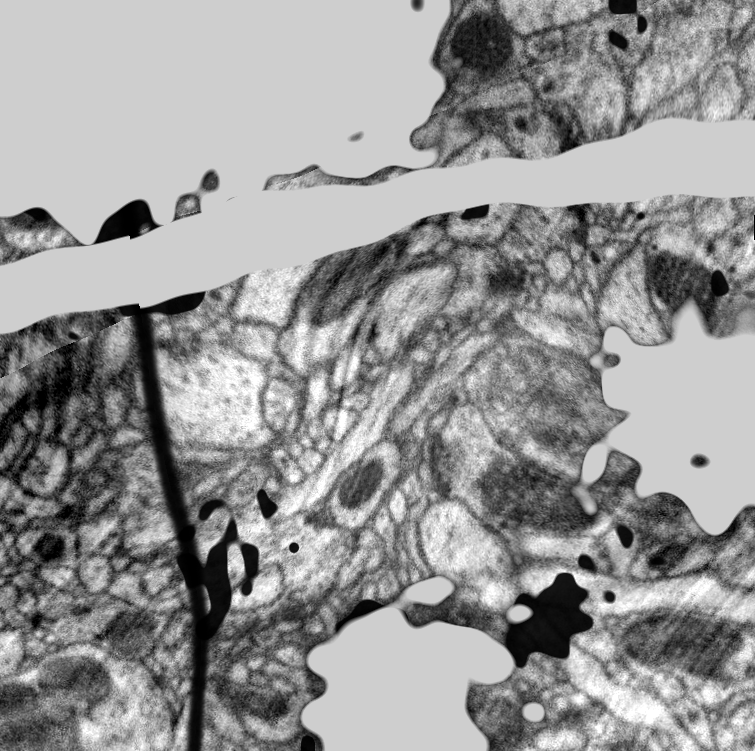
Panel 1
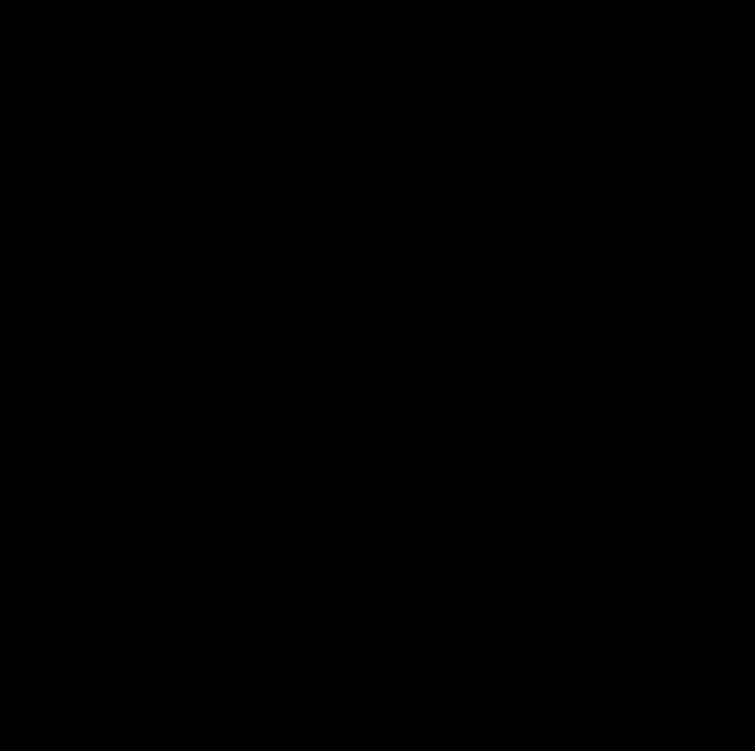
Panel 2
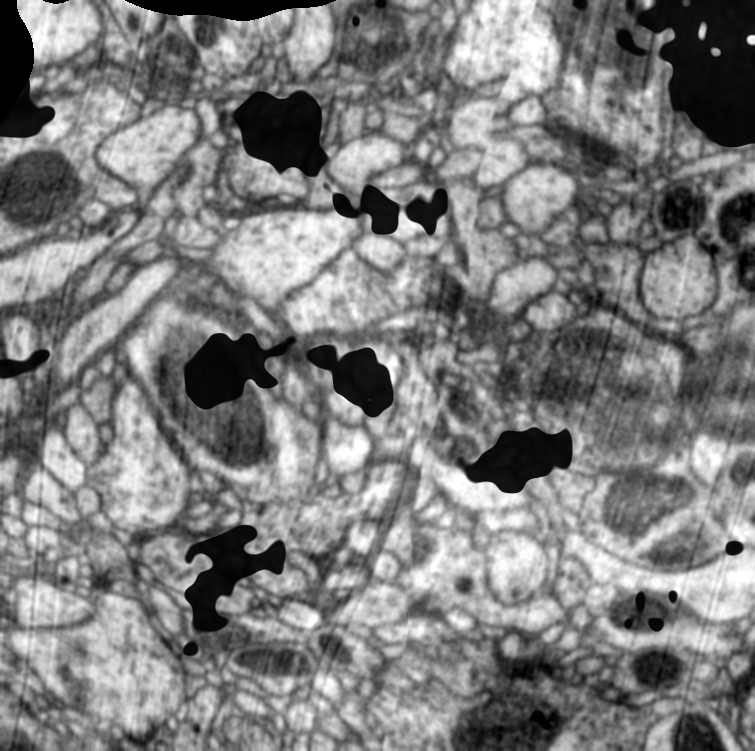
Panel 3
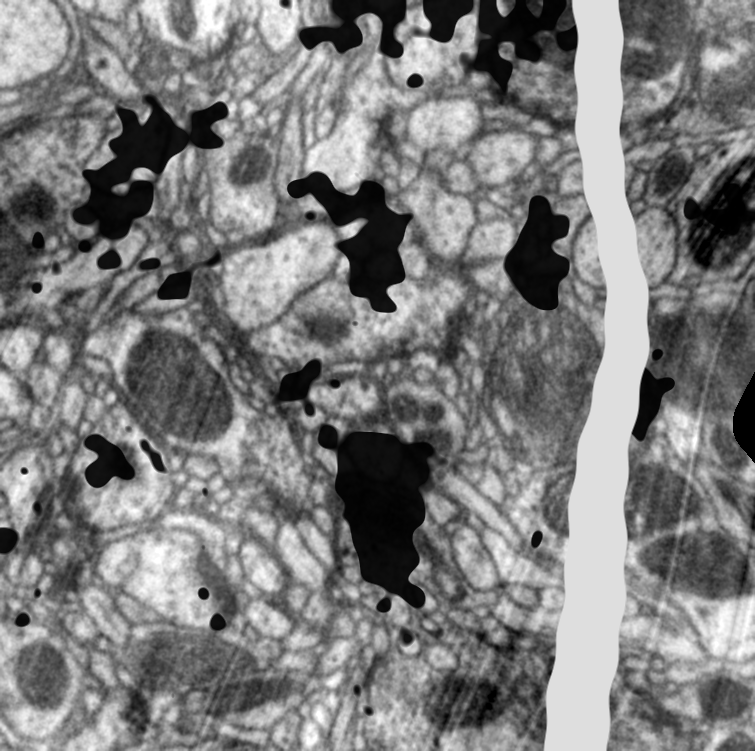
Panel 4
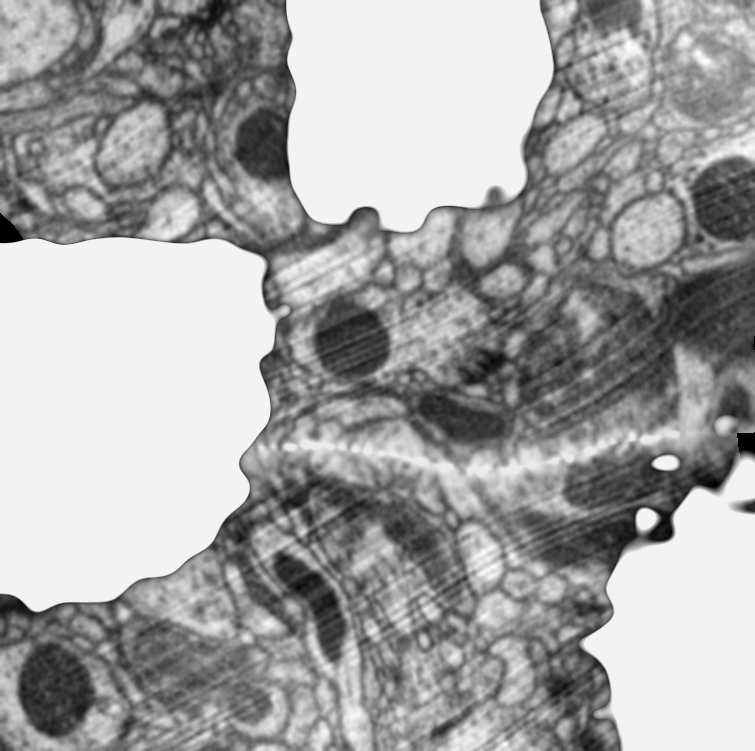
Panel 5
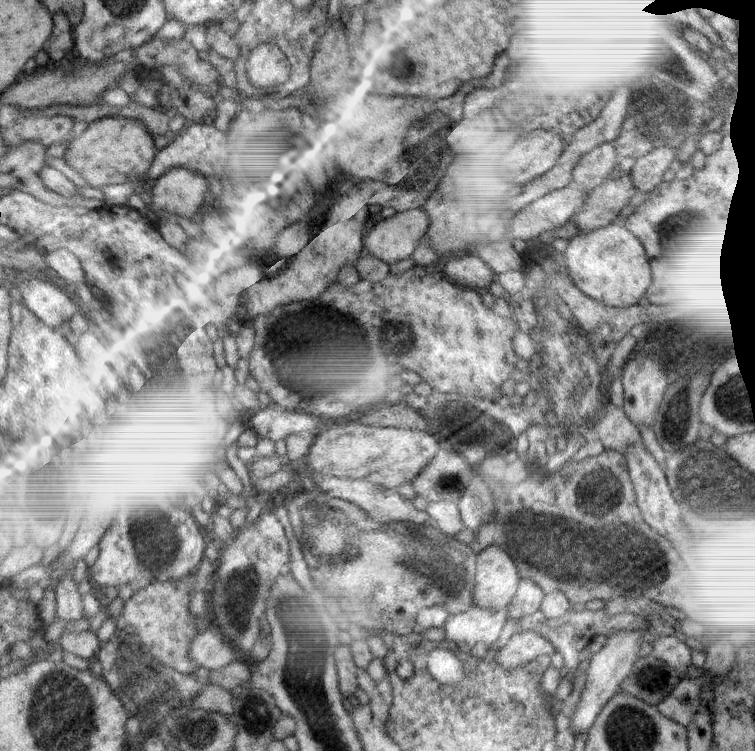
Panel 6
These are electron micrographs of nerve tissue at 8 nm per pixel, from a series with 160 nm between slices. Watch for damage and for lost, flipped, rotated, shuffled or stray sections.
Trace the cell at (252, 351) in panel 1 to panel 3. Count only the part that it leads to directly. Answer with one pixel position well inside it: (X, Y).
(325, 195)

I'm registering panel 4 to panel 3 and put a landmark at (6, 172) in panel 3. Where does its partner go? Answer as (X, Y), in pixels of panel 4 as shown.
(4, 191)

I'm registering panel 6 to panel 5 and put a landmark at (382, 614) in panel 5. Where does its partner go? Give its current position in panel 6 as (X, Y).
(376, 628)

